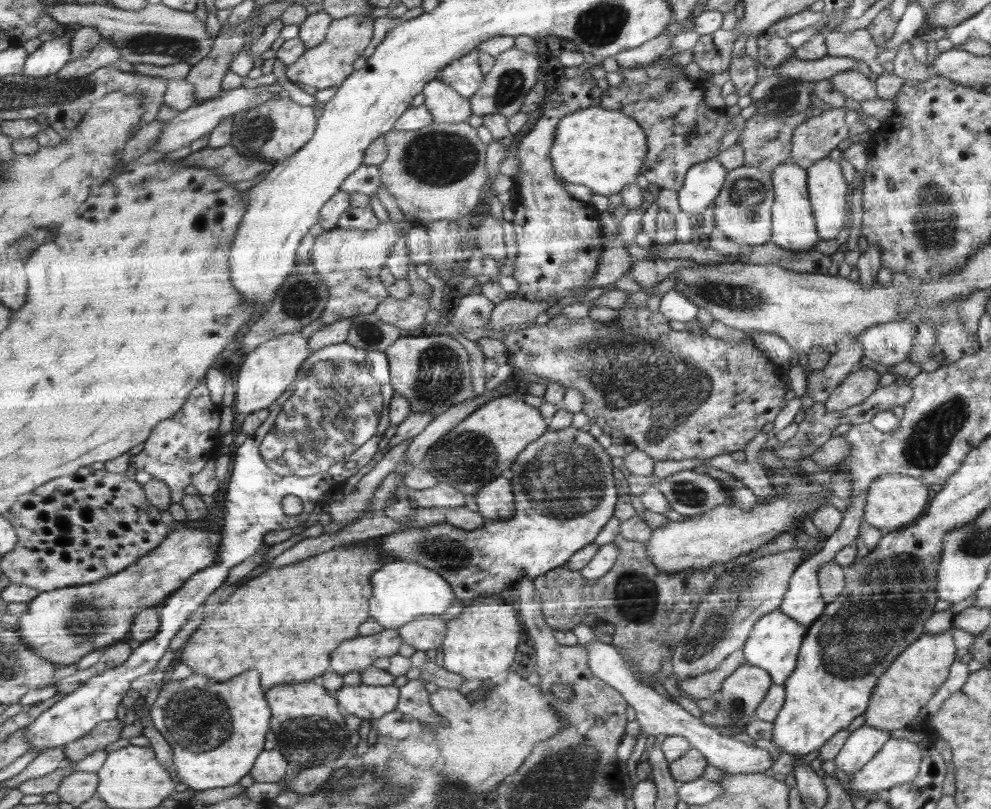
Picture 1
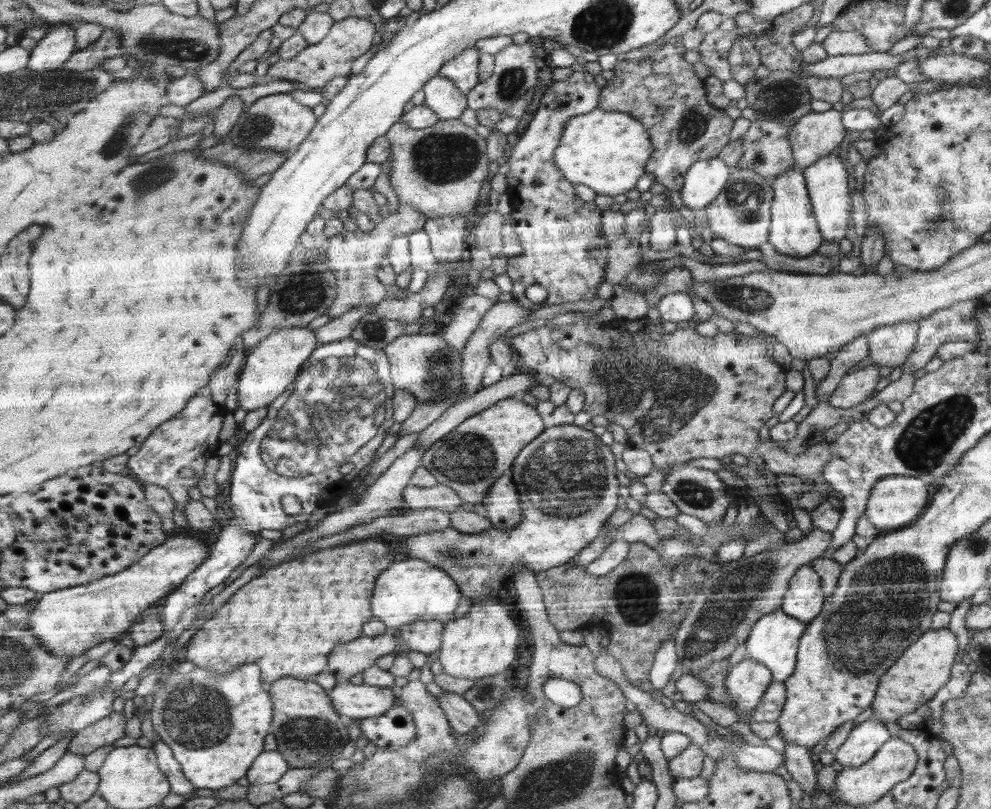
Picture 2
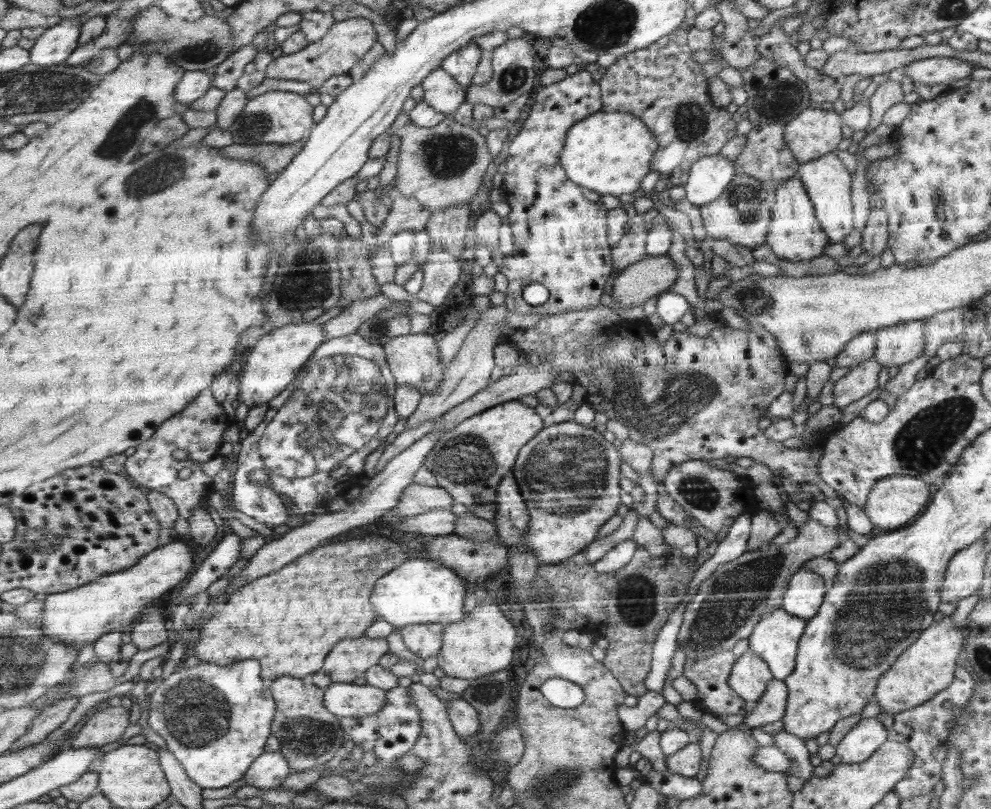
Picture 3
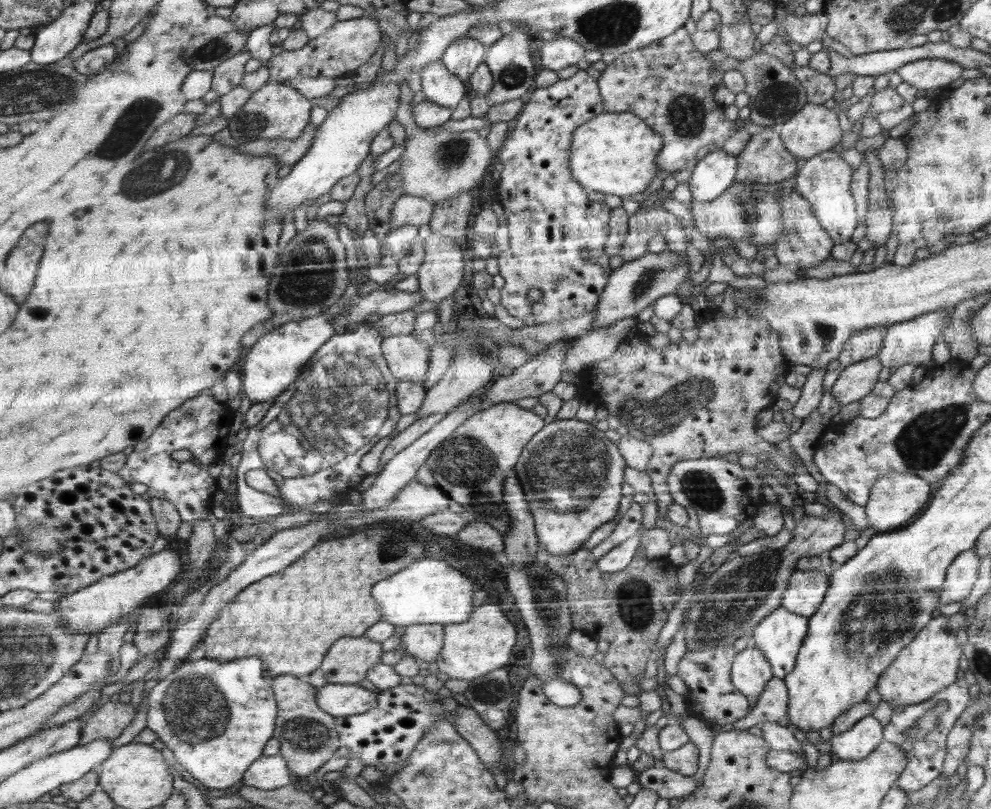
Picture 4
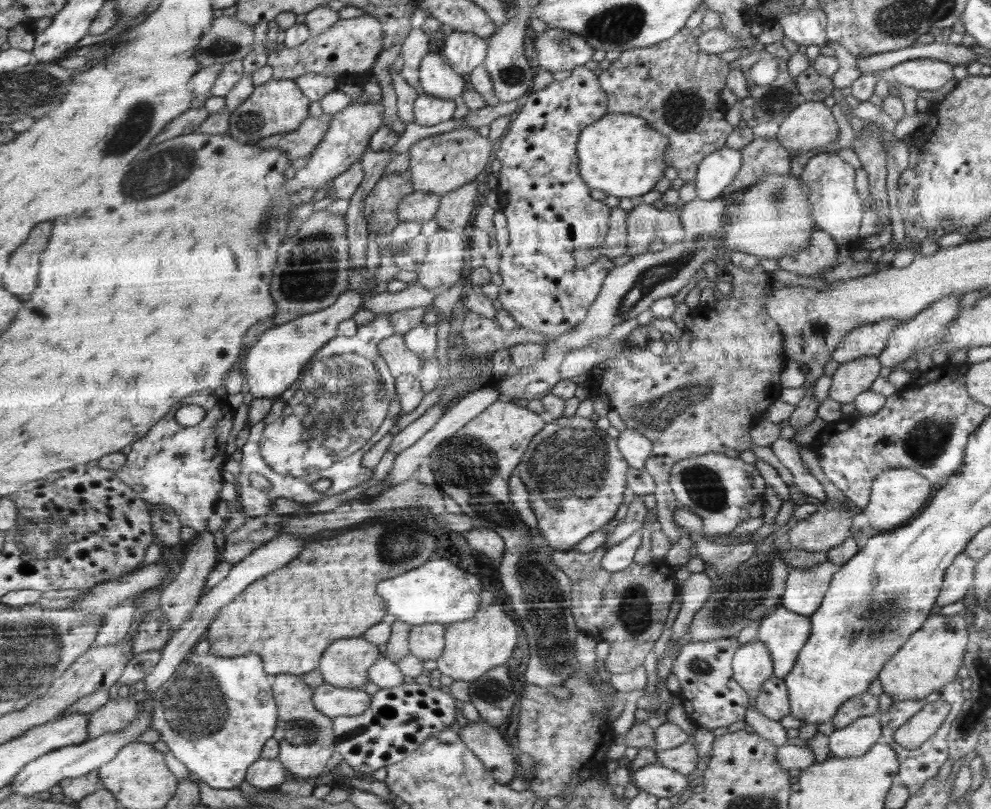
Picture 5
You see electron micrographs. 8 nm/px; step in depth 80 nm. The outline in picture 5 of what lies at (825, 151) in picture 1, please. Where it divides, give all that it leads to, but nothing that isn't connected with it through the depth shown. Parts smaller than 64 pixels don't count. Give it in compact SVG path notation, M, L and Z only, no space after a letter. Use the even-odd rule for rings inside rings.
M804 101L779 122L777 141L791 153L818 149L834 141L838 124L823 101Z

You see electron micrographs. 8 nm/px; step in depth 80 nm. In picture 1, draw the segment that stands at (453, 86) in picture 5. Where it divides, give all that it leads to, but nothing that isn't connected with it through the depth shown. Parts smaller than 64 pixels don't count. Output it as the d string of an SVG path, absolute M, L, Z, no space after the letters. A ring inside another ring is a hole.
M431 80L421 92L425 96L432 120L437 123L462 123L469 120L472 104L460 96L449 84L441 80Z

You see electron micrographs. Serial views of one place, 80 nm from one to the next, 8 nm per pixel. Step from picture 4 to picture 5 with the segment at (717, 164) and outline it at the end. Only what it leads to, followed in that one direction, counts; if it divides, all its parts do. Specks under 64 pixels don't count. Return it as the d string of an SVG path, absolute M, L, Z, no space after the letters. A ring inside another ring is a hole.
M726 146L702 159L694 180L696 199L712 200L720 197L737 175L741 162L741 151Z

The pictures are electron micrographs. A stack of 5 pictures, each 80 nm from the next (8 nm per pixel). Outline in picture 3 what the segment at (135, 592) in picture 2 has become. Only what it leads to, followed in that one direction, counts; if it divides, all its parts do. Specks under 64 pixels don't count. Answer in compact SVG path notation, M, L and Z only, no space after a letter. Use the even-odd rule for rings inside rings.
M171 542L146 555L136 566L103 576L85 587L48 595L40 620L51 639L74 647L88 647L98 639L118 629L131 630L134 620L140 620L150 602L166 592L177 591L177 586L194 566L190 548L184 542Z

